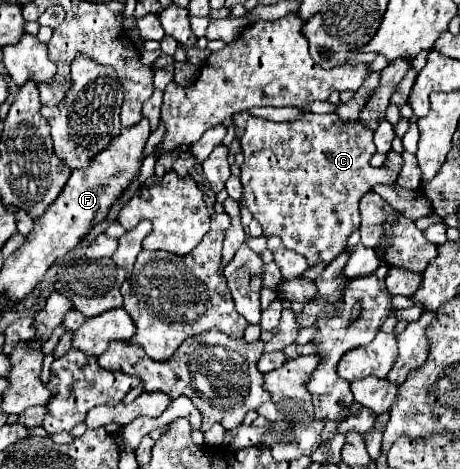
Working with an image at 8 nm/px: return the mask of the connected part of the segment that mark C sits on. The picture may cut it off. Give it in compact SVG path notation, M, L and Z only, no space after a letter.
M304 114L298 120L272 122L266 118L250 118L240 140L244 150L242 186L244 204L252 216L262 224L264 236L278 236L288 250L304 256L308 266L330 264L346 250L348 236L360 226L358 202L376 184L394 184L398 174L388 168L372 168L370 158L376 152L372 130L362 122L342 122L336 114Z

